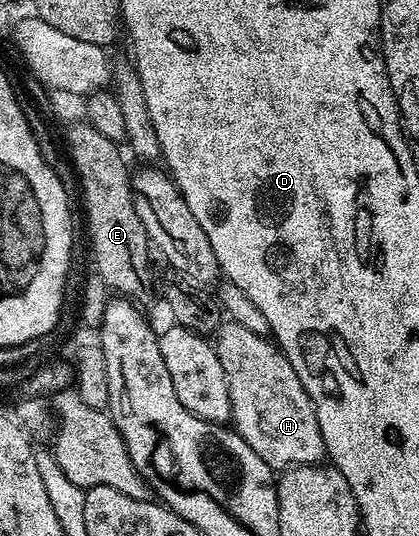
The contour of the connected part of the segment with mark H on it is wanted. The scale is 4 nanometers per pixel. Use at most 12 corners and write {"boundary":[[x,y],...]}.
{"boundary":[[215,333],[232,428],[275,471],[326,456],[315,407],[268,336]]}

